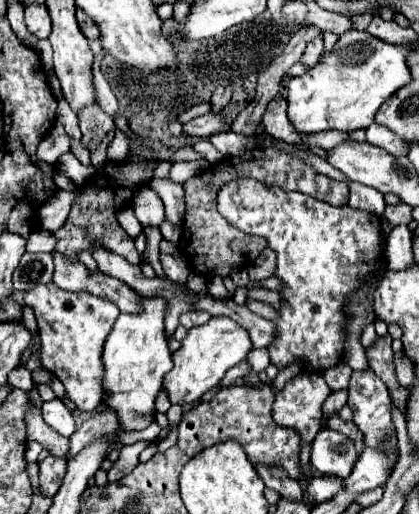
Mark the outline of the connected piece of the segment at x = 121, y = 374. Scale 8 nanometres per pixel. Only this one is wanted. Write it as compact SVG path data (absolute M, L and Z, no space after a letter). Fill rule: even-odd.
M142 298L144 312L120 314L110 336L106 338L102 364L102 390L104 406L118 416L120 430L136 432L144 430L154 422L154 402L162 388L162 378L172 368L172 354L168 350L168 340L164 334L164 314L166 300L162 298Z

